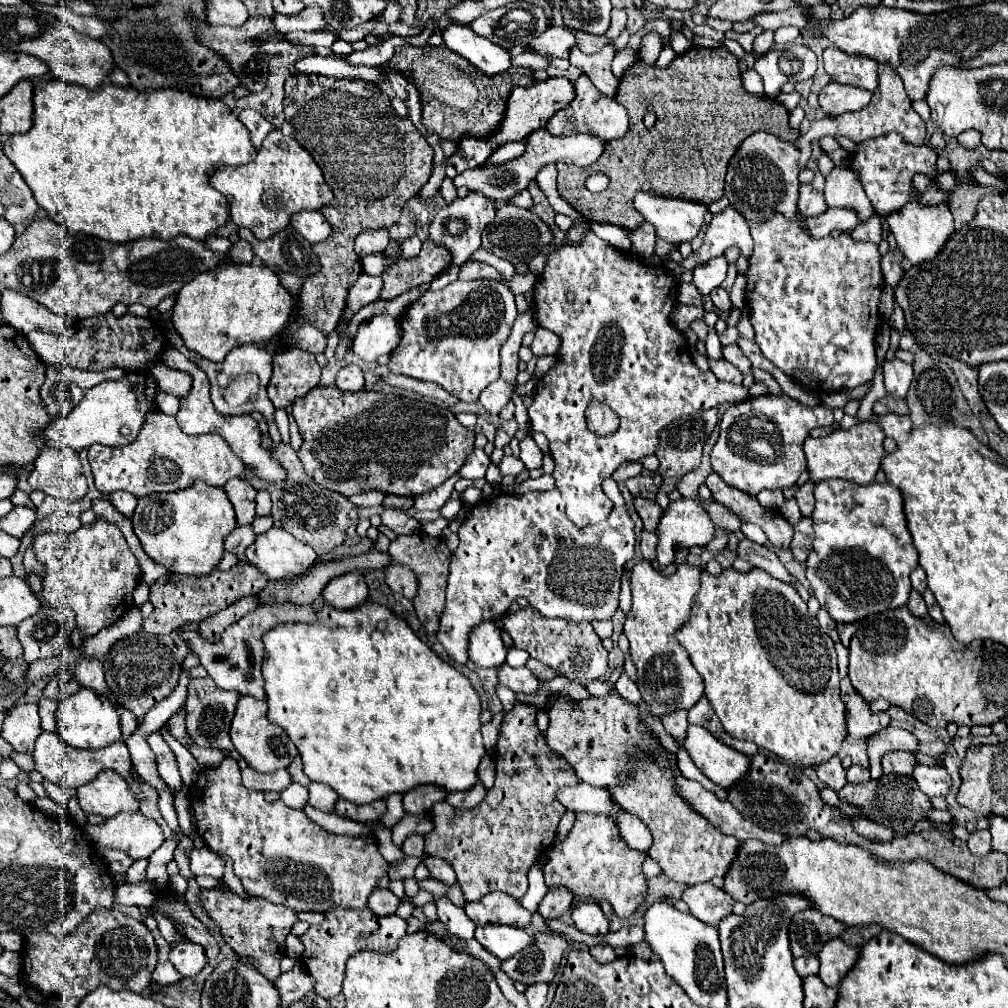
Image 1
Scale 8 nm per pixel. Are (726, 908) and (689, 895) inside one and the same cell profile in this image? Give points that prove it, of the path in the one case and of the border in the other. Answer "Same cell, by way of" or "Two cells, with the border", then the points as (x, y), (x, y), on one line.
Same cell, by way of (711, 917)

